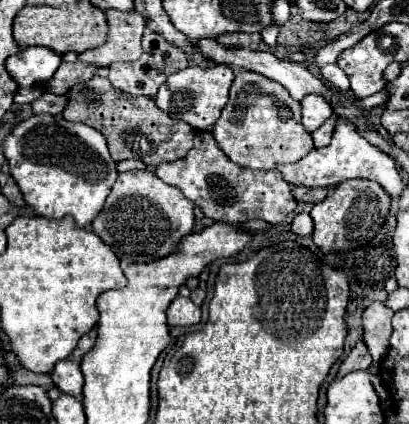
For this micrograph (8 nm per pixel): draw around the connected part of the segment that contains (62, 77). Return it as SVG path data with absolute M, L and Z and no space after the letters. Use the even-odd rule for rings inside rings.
M73 62L73 64L61 64L55 72L55 76L47 82L47 90L53 94L67 94L75 84L91 80L95 74L107 76L107 68L95 68L91 64Z

